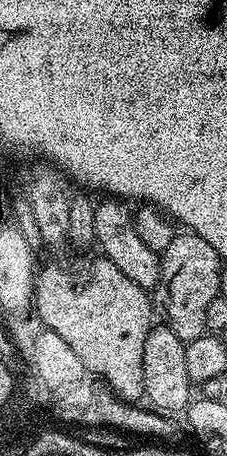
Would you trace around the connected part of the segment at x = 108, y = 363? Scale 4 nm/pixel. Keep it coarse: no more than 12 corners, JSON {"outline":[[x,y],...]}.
{"outline":[[115,263],[41,269],[32,308],[122,401],[155,306]]}

